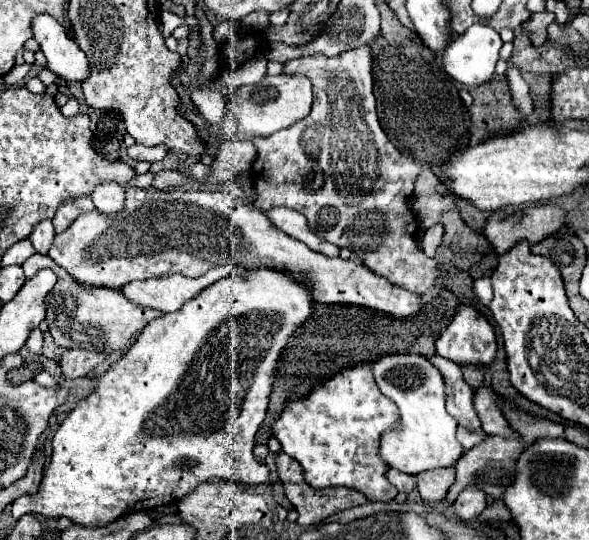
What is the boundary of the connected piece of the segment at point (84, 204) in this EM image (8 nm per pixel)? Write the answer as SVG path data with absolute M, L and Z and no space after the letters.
M81 196L81 198L73 198L73 200L63 202L63 204L57 208L55 216L53 216L55 234L65 232L79 214L89 212L89 210L93 210L93 208L95 208L95 206L93 206L93 202L91 202L89 196Z

